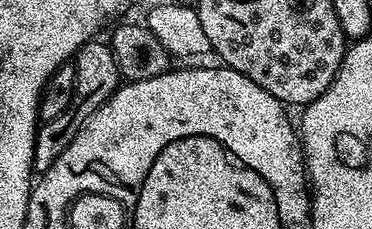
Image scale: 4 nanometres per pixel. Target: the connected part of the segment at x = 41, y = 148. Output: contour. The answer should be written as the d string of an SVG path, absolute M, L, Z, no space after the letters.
M100 38L87 40L76 52L74 57L76 89L70 106L66 110L62 110L62 114L47 117L37 127L34 158L32 159L33 169L37 173L50 170L50 166L54 166L54 158L58 158L58 154L62 154L62 150L66 150L66 146L70 146L70 142L74 142L74 134L78 134L82 122L86 122L86 118L90 118L90 114L94 114L94 110L98 110L98 106L102 106L102 102L109 100L122 83L118 62L114 62L112 45L105 41L103 44L102 41L103 39Z

